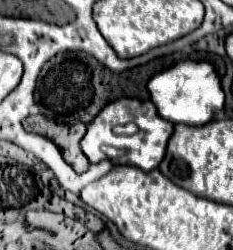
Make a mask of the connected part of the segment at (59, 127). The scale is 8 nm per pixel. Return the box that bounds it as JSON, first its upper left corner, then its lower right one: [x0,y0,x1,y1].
[33,116,89,172]

